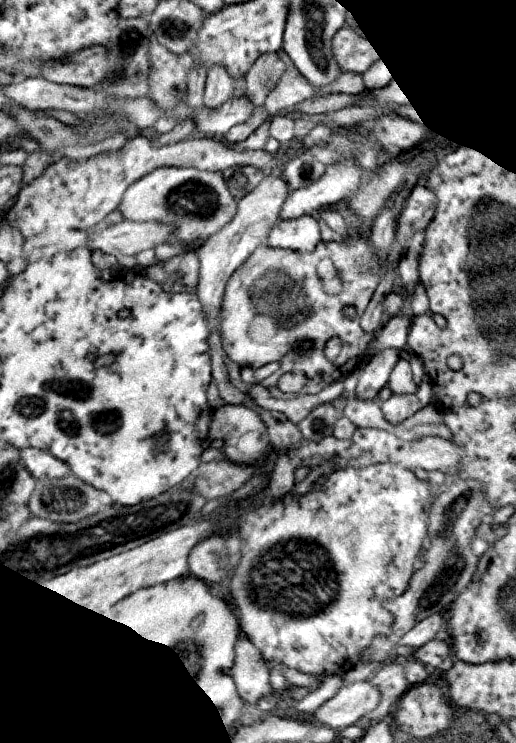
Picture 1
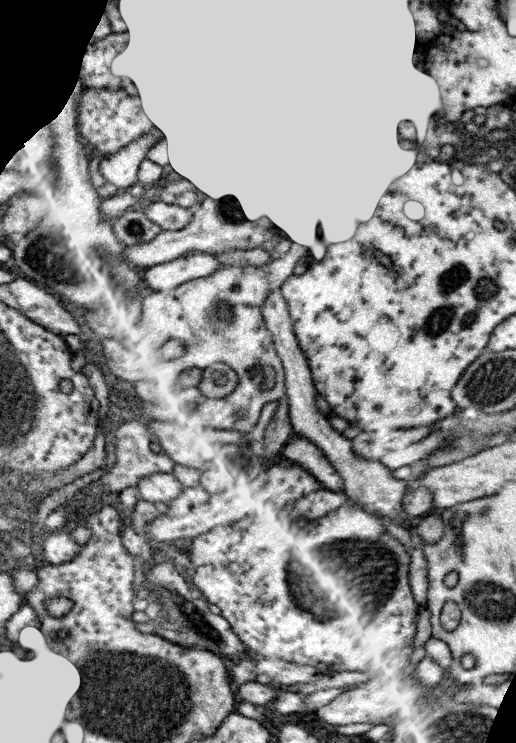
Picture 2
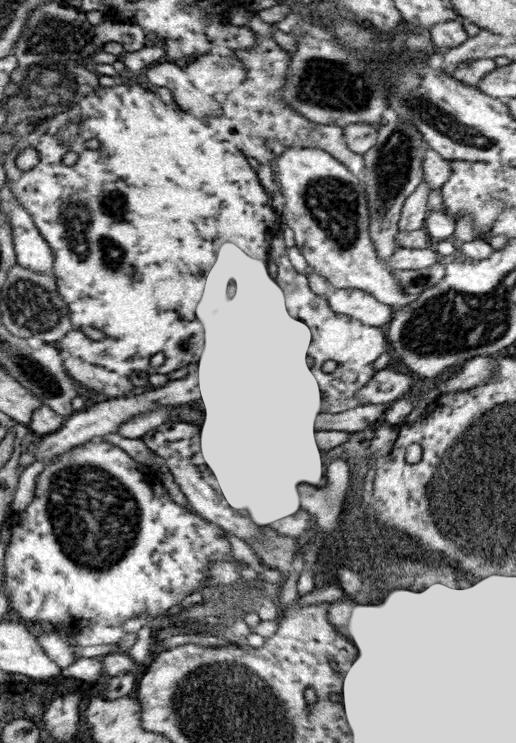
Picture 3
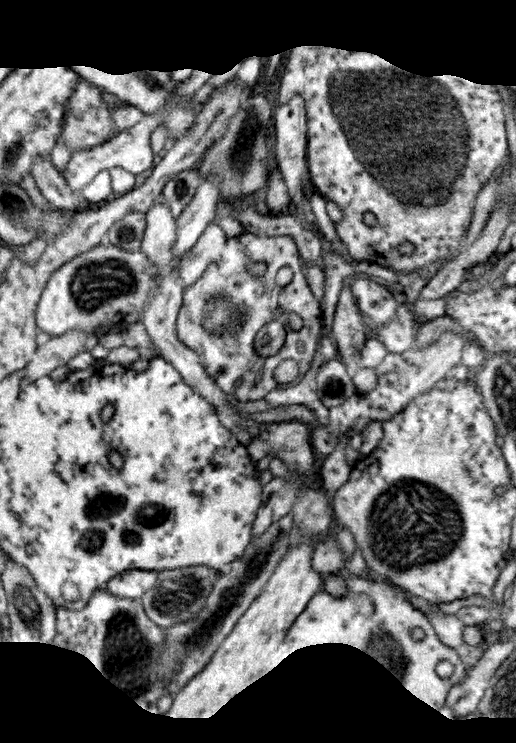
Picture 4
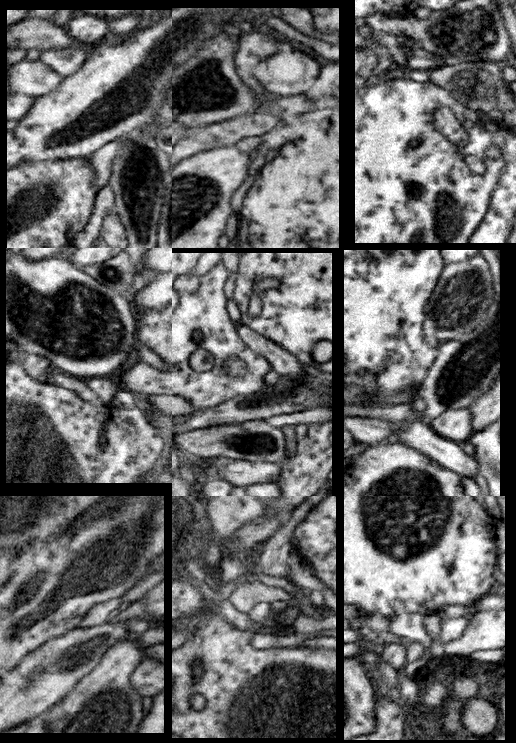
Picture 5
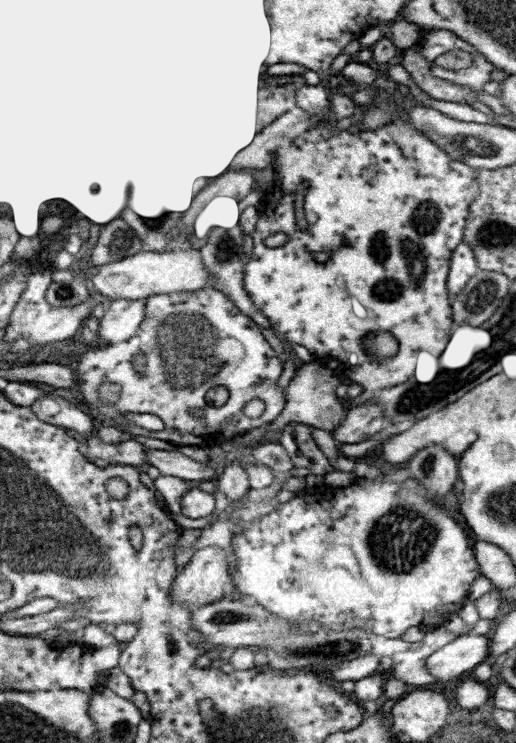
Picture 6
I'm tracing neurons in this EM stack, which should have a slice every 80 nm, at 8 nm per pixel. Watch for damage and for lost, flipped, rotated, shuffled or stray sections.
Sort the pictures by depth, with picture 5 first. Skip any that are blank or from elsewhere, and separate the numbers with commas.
5, 3, 2, 4, 1, 6

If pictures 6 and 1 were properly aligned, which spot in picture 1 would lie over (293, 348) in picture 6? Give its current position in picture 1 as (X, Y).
(217, 379)

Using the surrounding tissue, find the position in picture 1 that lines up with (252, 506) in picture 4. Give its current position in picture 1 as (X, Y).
(178, 471)

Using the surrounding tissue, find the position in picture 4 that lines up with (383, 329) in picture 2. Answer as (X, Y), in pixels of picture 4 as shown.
(164, 471)

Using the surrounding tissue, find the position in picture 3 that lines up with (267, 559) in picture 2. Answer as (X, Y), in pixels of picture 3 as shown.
(160, 532)

